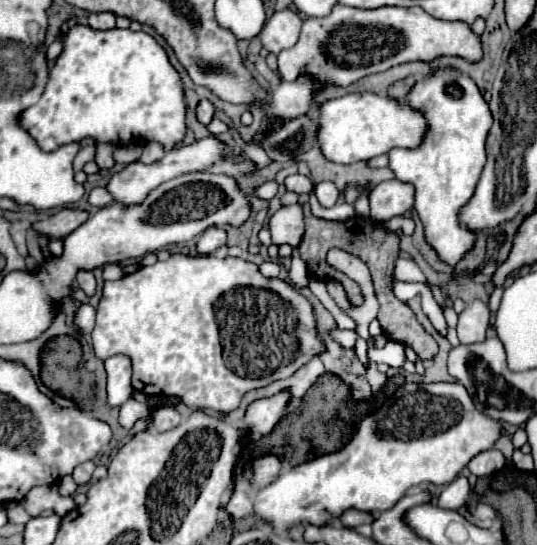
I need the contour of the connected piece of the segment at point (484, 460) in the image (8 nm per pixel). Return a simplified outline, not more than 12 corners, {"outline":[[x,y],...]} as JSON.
{"outline":[[480,452],[468,468],[474,476],[490,476],[502,470],[506,458],[502,452]]}

